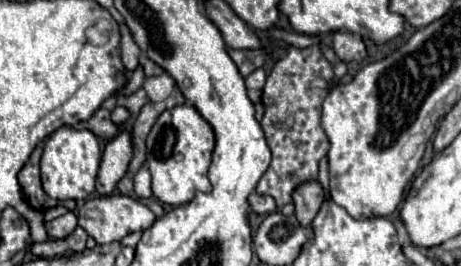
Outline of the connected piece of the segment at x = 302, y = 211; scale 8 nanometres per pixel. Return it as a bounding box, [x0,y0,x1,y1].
[292,181,326,225]

